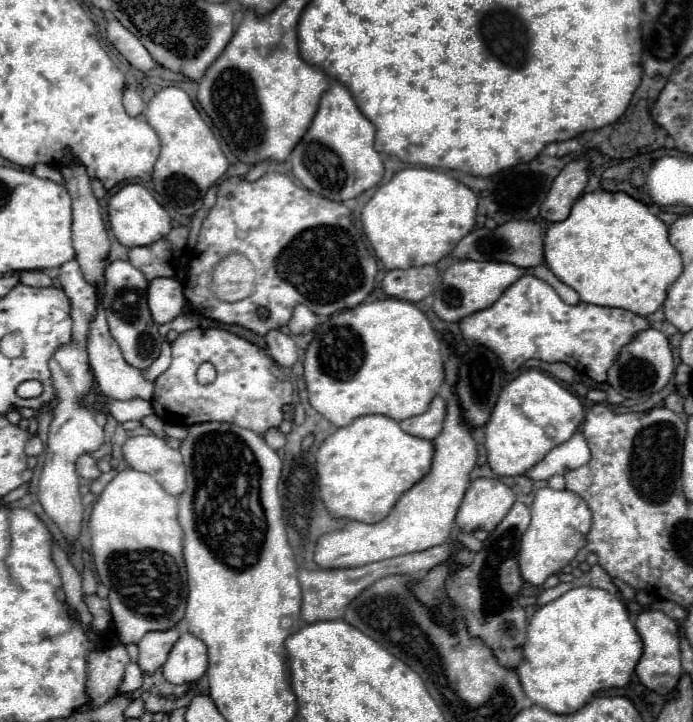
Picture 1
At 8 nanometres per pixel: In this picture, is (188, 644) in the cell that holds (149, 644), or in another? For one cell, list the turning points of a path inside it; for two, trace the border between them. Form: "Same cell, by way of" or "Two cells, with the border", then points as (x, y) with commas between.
Two cells, with the border (161, 668), (166, 659), (168, 659), (168, 655), (176, 641), (180, 638), (180, 635), (183, 635), (183, 632), (186, 631)

